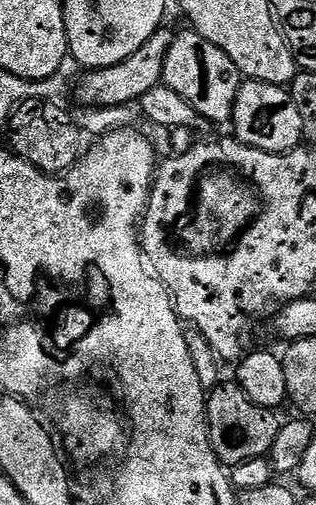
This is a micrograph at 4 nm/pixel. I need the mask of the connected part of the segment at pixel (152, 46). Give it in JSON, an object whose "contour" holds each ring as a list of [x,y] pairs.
{"contour":[[[161,26],[130,58],[118,62],[114,66],[88,70],[76,84],[76,96],[81,105],[105,108],[106,106],[122,106],[139,102],[150,90],[161,87],[164,79],[164,63],[166,54],[172,45],[173,29]]]}

